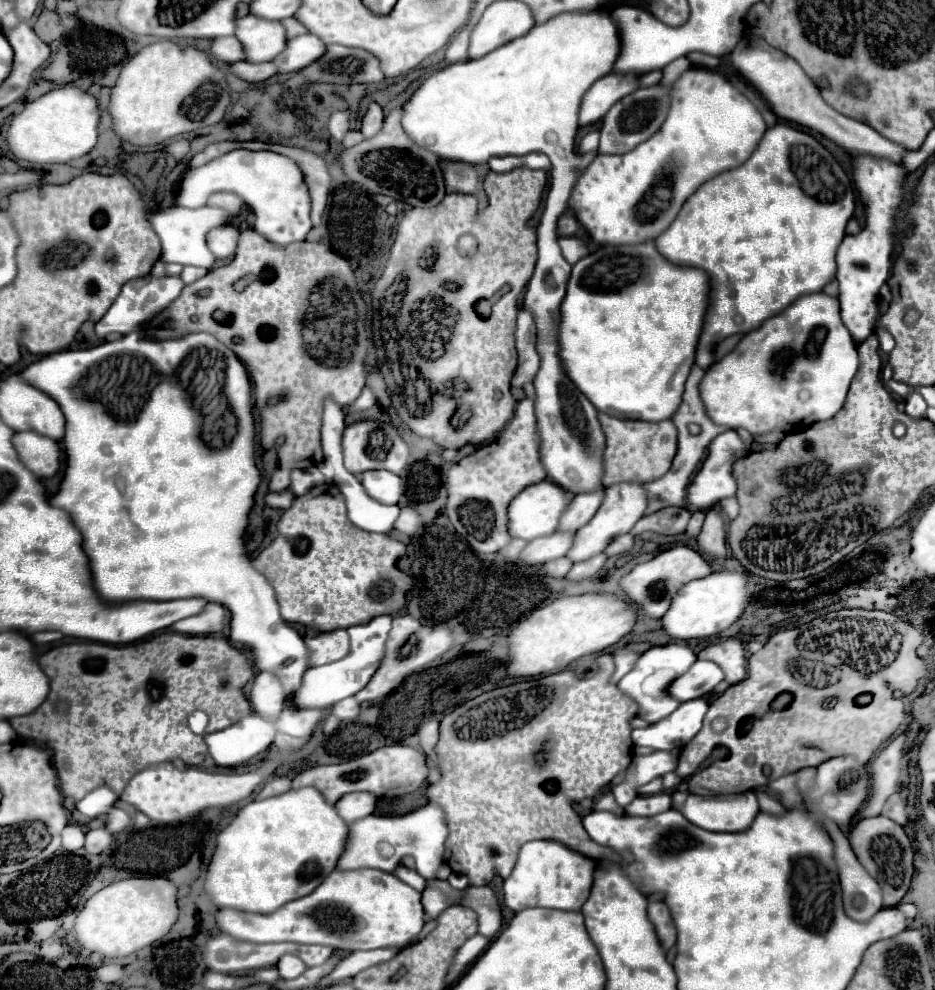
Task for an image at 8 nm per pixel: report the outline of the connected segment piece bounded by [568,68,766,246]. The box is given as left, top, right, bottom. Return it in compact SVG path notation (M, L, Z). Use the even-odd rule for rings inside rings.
M686 70L672 86L672 106L668 120L644 144L638 144L626 154L598 154L576 180L568 206L576 212L578 222L586 228L588 236L600 244L640 244L660 236L676 218L688 196L706 180L720 172L732 170L756 150L756 144L766 132L766 124L754 104L742 96L724 76L704 70Z

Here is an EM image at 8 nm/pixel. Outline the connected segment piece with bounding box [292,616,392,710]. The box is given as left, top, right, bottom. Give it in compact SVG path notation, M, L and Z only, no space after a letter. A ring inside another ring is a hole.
M376 616L364 626L354 626L350 630L352 632L350 654L338 662L308 668L302 676L302 684L300 684L298 692L292 696L294 706L296 708L322 708L322 710L326 710L332 704L336 704L344 698L350 698L358 690L362 690L366 686L366 682L372 678L372 674L376 672L376 668L384 656L384 642L386 642L386 636L390 632L390 626L392 626L392 616Z

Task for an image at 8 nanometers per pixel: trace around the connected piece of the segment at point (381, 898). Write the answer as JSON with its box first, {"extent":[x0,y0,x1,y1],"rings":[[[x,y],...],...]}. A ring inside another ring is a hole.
{"extent":[216,870,424,950],"rings":[[[334,870],[312,894],[284,904],[272,914],[248,914],[224,908],[216,914],[220,932],[244,942],[322,944],[338,950],[404,948],[424,926],[422,894],[398,876],[382,870]]]}

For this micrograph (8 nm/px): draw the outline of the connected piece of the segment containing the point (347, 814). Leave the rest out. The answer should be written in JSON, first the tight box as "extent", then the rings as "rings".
{"extent":[336,792,378,824],"rings":[[[352,792],[336,802],[336,812],[342,816],[346,824],[350,824],[372,814],[376,810],[376,802],[378,802],[376,796],[368,792]]]}

